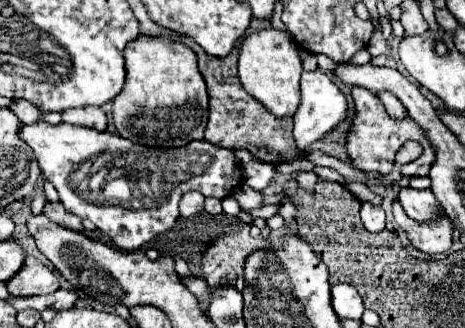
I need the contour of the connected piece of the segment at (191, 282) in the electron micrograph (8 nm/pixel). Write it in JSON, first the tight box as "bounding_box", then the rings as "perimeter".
{"bounding_box":[181,277,211,297],"perimeter":[[[181,277],[181,279],[183,279],[183,283],[189,287],[189,291],[191,291],[193,295],[197,295],[197,297],[207,295],[207,293],[211,291],[211,287],[207,285],[207,281],[205,281],[205,279],[201,279],[201,277],[189,277],[189,279]]]}

